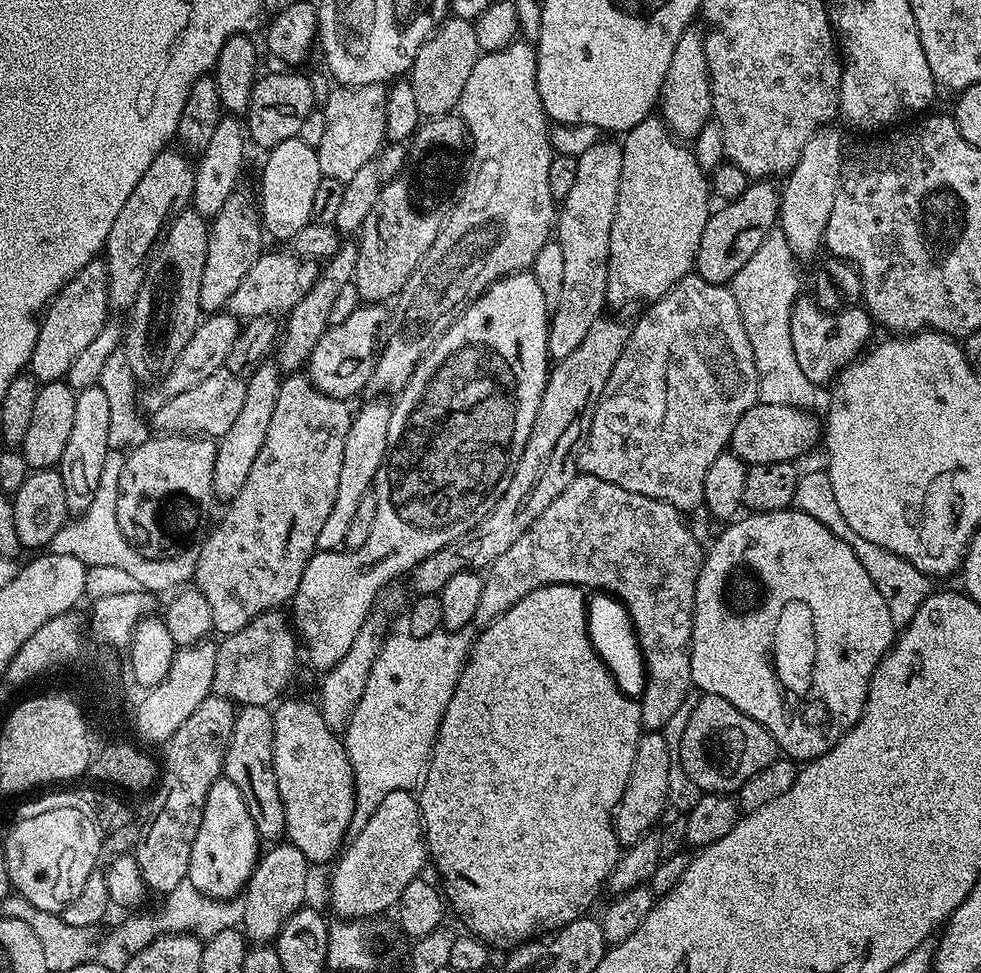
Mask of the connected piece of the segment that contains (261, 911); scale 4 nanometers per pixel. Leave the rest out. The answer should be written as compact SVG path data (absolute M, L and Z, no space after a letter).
M276 842L256 862L256 868L242 893L244 923L242 931L249 941L272 942L282 930L286 918L305 907L308 896L308 860L298 846Z

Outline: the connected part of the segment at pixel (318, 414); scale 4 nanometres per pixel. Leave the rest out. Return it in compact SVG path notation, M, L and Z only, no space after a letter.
M288 374L281 379L278 398L274 402L274 415L270 418L270 427L266 429L266 442L262 442L262 450L258 450L258 458L254 458L254 466L250 469L250 474L246 477L241 492L225 507L228 509L225 510L220 525L208 537L206 537L207 535L203 537L204 545L199 545L198 548L200 557L196 563L194 584L206 596L206 602L210 602L212 627L217 633L227 634L242 630L242 626L246 626L246 622L250 622L258 614L279 609L284 606L280 604L286 603L287 600L289 603L295 597L298 582L302 582L302 570L306 570L310 558L317 553L318 534L321 533L322 526L325 525L326 518L329 517L337 497L338 474L341 473L343 450L346 441L354 432L354 412L348 407L350 407L349 401L322 394L322 390L315 388L307 375Z

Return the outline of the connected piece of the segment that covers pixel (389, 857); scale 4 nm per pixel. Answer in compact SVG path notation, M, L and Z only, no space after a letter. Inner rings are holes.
M410 790L386 795L385 801L370 816L366 826L353 835L335 863L336 870L332 874L332 908L337 912L335 915L345 919L363 919L393 909L402 891L421 875L420 870L427 862L427 841L424 838L417 797Z

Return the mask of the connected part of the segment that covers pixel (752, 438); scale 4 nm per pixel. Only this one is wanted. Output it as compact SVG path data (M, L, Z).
M758 402L738 418L738 426L734 426L734 434L730 451L743 460L745 464L765 464L766 462L796 462L812 447L822 440L822 424L812 417L811 411L790 406L774 406Z

